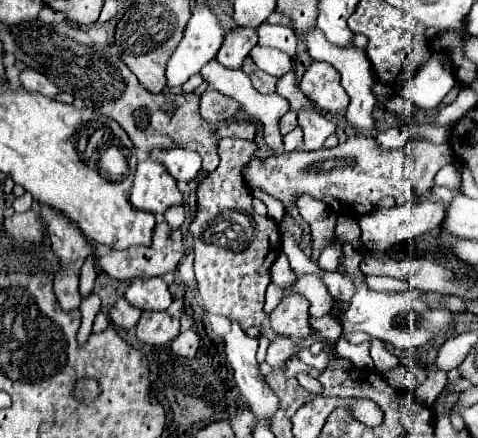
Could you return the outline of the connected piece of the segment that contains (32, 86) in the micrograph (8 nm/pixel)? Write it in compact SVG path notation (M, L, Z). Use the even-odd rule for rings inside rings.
M34 69L22 71L20 81L22 81L22 85L24 85L28 91L38 91L38 93L42 93L42 95L46 95L46 97L52 97L52 99L60 93L60 89L58 89L56 85L52 85L42 73L38 73L38 71L34 71Z

